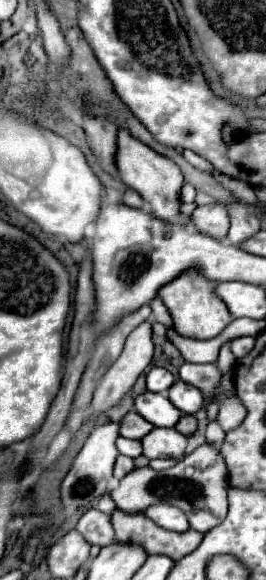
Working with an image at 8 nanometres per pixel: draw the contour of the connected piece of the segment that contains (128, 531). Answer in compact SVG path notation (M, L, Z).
M116 508L110 518L118 540L142 544L148 554L166 554L174 560L182 560L186 554L194 552L202 542L202 534L194 530L176 534L158 528L150 518L146 518L144 512L130 514Z

